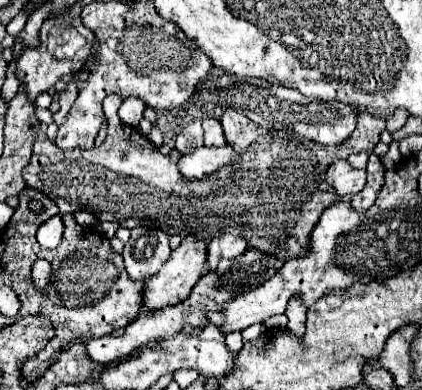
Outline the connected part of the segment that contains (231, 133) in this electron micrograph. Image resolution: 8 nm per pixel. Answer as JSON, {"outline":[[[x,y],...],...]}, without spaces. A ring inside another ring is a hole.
{"outline":[[[226,109],[224,115],[220,117],[220,123],[226,131],[226,143],[228,145],[238,145],[238,157],[230,167],[222,167],[214,171],[210,177],[204,179],[188,179],[178,173],[176,163],[168,155],[162,155],[146,135],[140,133],[138,127],[122,123],[116,111],[108,113],[108,133],[102,145],[94,149],[70,149],[62,151],[52,141],[46,137],[46,125],[40,127],[40,133],[36,137],[32,148],[32,159],[24,169],[24,181],[28,187],[40,191],[42,195],[50,197],[60,213],[74,213],[74,211],[90,211],[94,213],[100,221],[114,221],[126,229],[134,229],[138,225],[156,225],[164,233],[180,233],[180,235],[194,235],[200,239],[214,239],[222,233],[270,233],[270,237],[290,237],[290,245],[284,249],[290,249],[290,259],[302,257],[306,249],[310,247],[310,233],[314,225],[318,223],[318,217],[322,215],[322,209],[330,207],[336,201],[348,201],[358,213],[370,209],[374,205],[378,191],[384,185],[385,169],[380,161],[380,157],[374,155],[374,147],[380,141],[380,133],[384,131],[384,121],[372,115],[362,113],[358,117],[358,125],[350,139],[342,141],[340,145],[316,145],[310,139],[298,137],[288,131],[276,131],[276,129],[262,129],[256,123],[252,123],[248,117],[240,115],[234,109]],[[366,151],[369,158],[366,165],[367,183],[366,187],[356,193],[354,197],[334,197],[334,189],[326,185],[326,179],[318,177],[318,171],[326,171],[330,163],[336,159],[348,159],[352,153]],[[78,157],[92,157],[88,159],[90,167],[94,163],[94,169],[78,169]]]}

